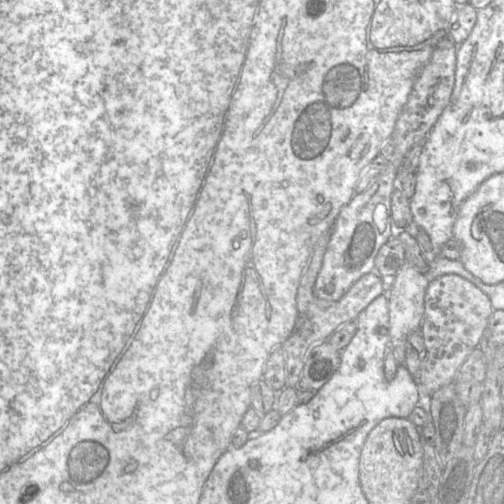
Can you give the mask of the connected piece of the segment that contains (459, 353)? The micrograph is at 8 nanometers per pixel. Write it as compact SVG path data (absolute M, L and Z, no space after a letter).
M446 274L429 282L420 326L426 348L418 379L422 393L432 395L442 387L454 384L460 366L479 346L493 311L489 297L459 275Z

